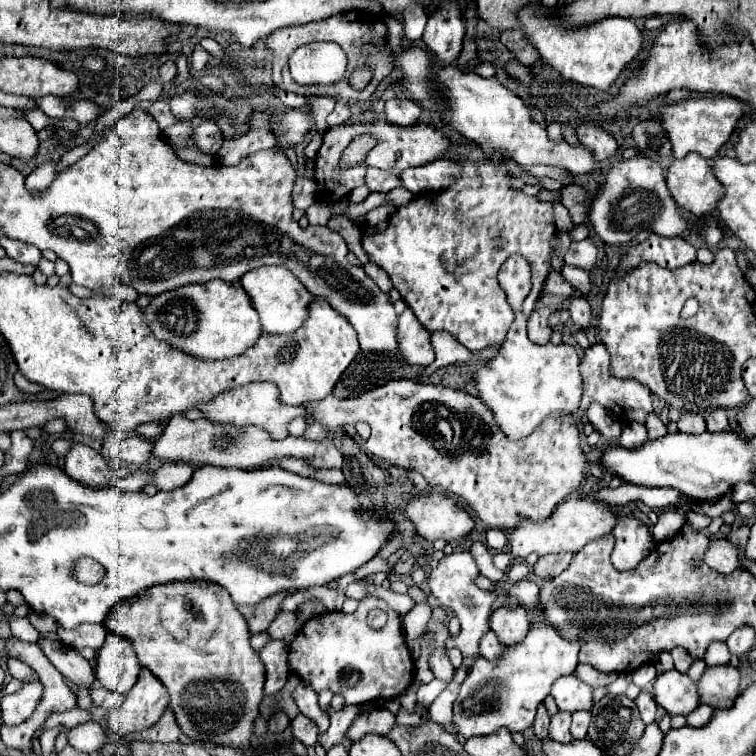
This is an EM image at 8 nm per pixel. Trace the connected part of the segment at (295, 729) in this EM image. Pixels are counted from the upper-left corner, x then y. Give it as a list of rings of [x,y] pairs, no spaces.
[[[304,714],[296,716],[296,718],[290,722],[290,726],[292,726],[292,734],[294,734],[294,738],[300,740],[302,744],[306,744],[306,746],[314,746],[314,744],[318,742],[320,730],[318,730],[316,722],[310,720],[308,716],[304,716]]]

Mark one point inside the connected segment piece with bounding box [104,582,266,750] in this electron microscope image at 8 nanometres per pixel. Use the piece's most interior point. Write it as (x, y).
(215, 679)

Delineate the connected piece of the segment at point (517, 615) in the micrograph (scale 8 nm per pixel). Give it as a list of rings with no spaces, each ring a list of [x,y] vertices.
[[[500,606],[490,616],[490,630],[496,632],[502,644],[516,644],[528,634],[530,618],[528,612],[522,608],[506,608]]]

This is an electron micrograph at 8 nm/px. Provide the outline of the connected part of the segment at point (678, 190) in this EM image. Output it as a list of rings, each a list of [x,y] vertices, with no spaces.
[[[688,154],[682,160],[674,160],[666,178],[674,200],[690,214],[706,216],[706,212],[718,210],[724,188],[716,180],[708,160],[700,154]]]

